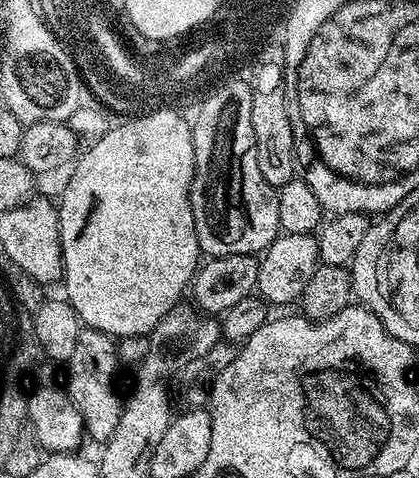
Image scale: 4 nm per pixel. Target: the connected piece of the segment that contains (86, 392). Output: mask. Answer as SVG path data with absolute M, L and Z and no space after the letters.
M85 327L76 339L76 348L72 350L72 359L65 362L66 377L70 380L68 392L76 403L84 422L85 432L98 443L104 443L116 431L124 408L123 394L118 394L118 385L114 376L118 373L118 357L114 354L115 338L95 329Z

